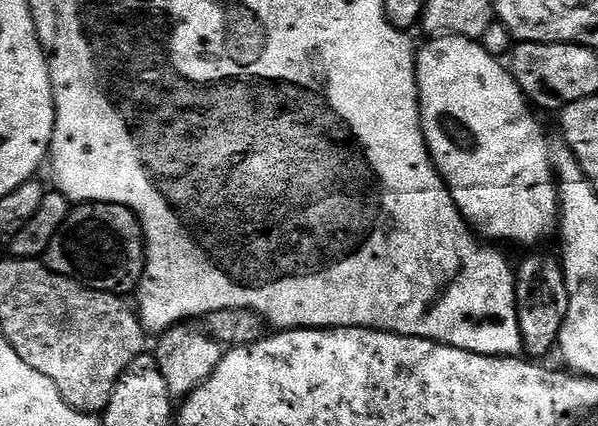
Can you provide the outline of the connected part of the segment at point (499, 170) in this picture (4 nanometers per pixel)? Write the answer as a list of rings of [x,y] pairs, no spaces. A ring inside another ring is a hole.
[[[441,35],[427,40],[428,44],[419,48],[416,56],[416,84],[420,94],[420,124],[424,130],[424,140],[428,146],[428,151],[432,154],[434,165],[438,173],[444,178],[444,184],[448,187],[450,197],[454,205],[462,213],[462,217],[469,227],[476,232],[481,240],[491,241],[496,245],[504,243],[517,243],[524,249],[532,249],[540,243],[548,234],[557,230],[560,221],[560,193],[556,185],[556,176],[552,170],[552,156],[550,154],[550,142],[548,135],[544,132],[542,124],[536,120],[537,112],[530,102],[524,90],[516,84],[512,72],[501,60],[495,59],[480,42],[474,39],[464,39],[461,35]]]

